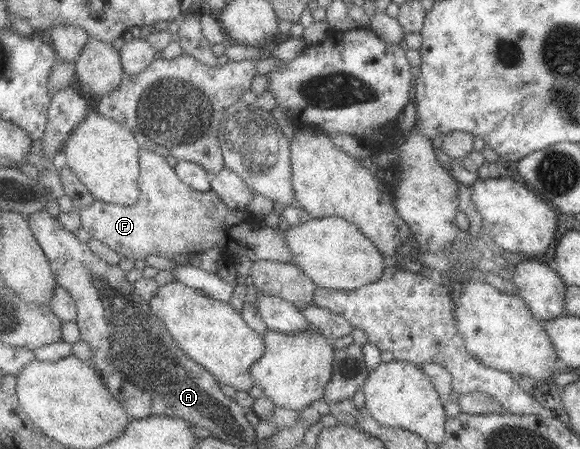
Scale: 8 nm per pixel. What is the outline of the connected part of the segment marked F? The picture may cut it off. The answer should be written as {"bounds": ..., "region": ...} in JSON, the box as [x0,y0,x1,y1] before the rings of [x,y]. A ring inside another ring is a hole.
{"bounds":[80,149,294,263],"region":[[[142,149],[142,189],[143,194],[139,204],[135,206],[111,205],[97,201],[91,206],[80,210],[83,229],[101,242],[108,244],[128,258],[145,258],[148,255],[178,256],[179,254],[192,257],[211,250],[213,246],[221,248],[224,258],[235,260],[234,254],[245,255],[253,262],[259,260],[278,260],[279,262],[293,263],[294,254],[288,241],[286,231],[281,227],[262,226],[263,221],[249,210],[236,210],[220,197],[215,189],[201,192],[181,180],[176,166],[169,164],[167,155],[159,154],[154,150]]]}

